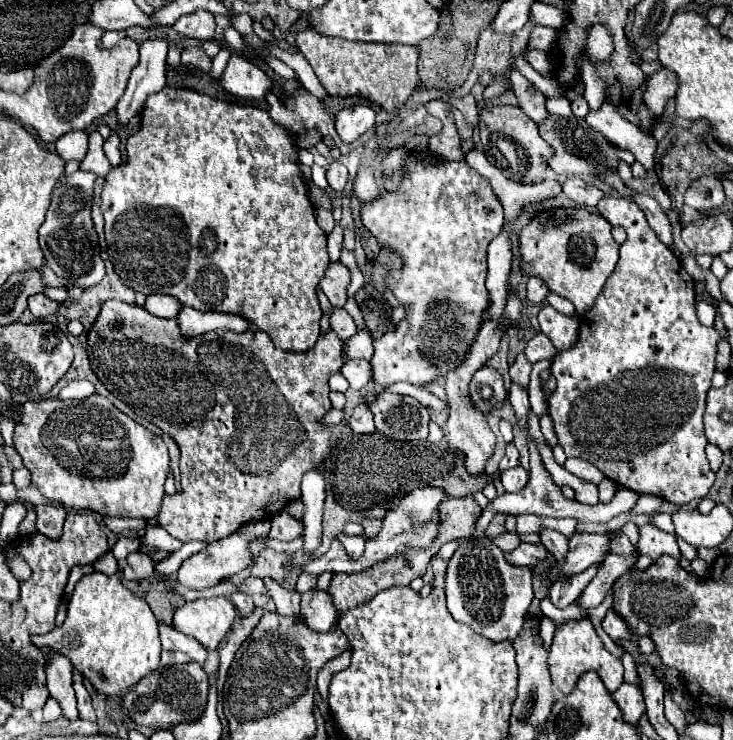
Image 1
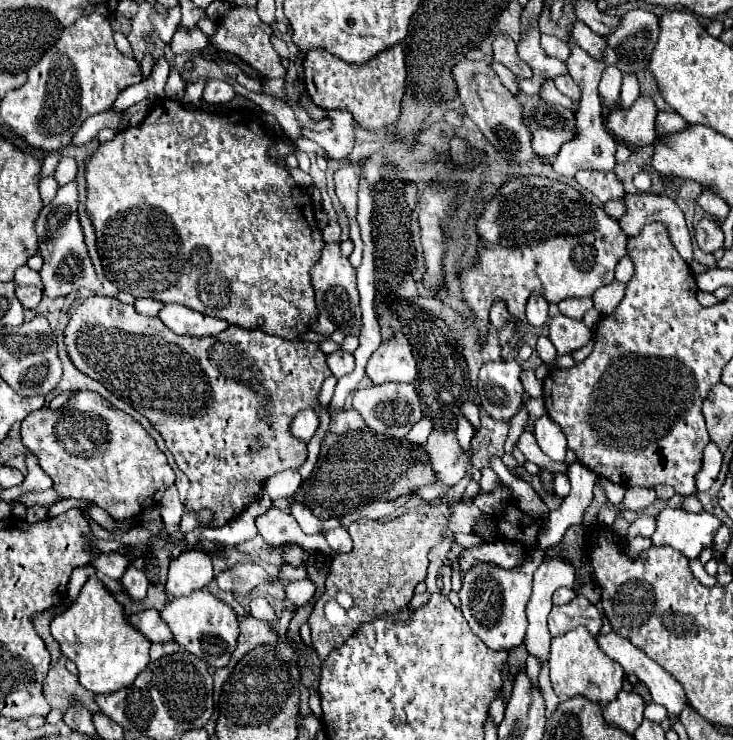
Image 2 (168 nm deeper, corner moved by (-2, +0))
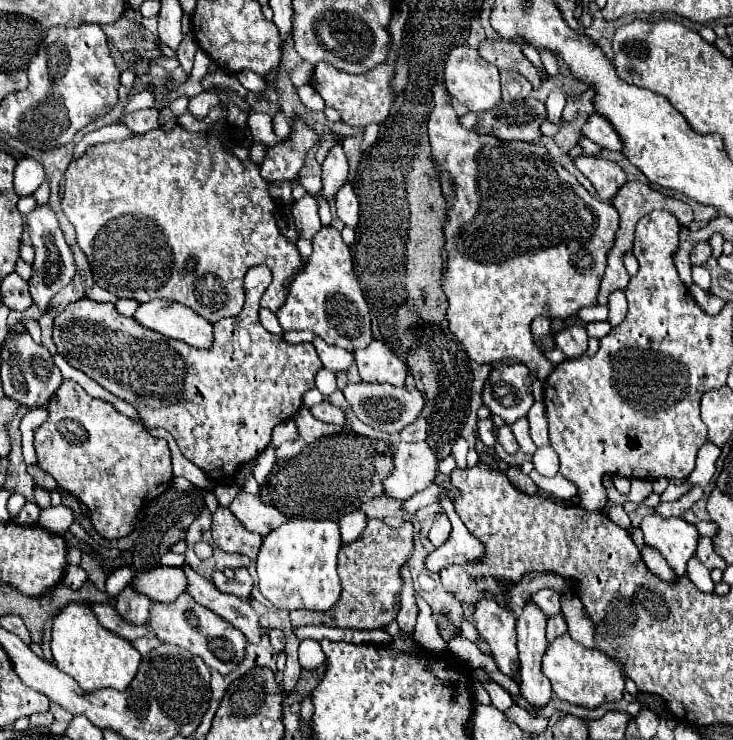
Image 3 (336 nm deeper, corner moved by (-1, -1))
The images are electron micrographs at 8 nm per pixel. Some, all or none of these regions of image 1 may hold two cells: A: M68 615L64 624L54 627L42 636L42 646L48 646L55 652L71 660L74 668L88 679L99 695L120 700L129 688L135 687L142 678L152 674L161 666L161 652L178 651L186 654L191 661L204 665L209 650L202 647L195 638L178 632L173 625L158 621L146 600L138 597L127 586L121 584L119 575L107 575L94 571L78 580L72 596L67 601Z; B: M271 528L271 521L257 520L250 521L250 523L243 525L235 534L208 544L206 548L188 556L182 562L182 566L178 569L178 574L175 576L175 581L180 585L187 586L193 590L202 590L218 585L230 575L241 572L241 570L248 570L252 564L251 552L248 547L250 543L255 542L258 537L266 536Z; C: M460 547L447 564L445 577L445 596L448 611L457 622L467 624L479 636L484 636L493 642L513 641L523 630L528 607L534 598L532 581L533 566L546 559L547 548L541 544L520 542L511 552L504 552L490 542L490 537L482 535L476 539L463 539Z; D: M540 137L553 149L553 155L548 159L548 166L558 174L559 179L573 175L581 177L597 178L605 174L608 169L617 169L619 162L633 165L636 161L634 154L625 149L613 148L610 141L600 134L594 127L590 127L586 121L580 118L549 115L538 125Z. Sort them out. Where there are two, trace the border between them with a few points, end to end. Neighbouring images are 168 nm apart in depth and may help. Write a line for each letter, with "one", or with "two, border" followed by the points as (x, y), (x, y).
A: two, border (159, 621), (157, 623), (158, 636), (160, 647), (163, 650)
B: one
C: two, border (503, 553), (503, 556), (513, 565), (530, 564), (532, 566)
D: one

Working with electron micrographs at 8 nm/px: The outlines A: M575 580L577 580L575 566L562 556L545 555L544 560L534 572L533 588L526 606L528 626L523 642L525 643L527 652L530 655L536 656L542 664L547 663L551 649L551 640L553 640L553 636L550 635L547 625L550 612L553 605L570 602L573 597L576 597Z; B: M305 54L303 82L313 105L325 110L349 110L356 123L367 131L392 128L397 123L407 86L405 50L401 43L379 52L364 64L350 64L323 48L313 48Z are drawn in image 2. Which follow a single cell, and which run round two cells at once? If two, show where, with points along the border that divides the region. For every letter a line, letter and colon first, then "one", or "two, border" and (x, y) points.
A: two, border (573, 588), (560, 586), (552, 594), (551, 600), (553, 604)
B: one

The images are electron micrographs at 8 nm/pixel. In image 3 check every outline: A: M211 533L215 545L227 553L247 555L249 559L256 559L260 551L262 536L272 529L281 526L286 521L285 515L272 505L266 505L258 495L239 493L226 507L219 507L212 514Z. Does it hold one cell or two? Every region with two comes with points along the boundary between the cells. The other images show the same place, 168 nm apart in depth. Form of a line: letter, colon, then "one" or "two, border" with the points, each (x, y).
A: two, border (226, 507), (245, 528), (261, 536)

